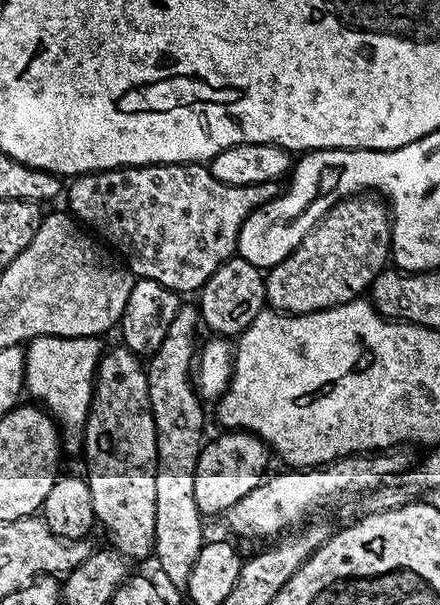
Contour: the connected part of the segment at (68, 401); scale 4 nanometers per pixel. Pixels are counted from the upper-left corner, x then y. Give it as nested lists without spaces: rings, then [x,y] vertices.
[[[38,336],[26,345],[27,369],[23,378],[26,395],[42,405],[61,429],[66,451],[67,448],[75,453],[80,451],[91,396],[95,393],[95,369],[105,351],[103,342],[98,336]]]

